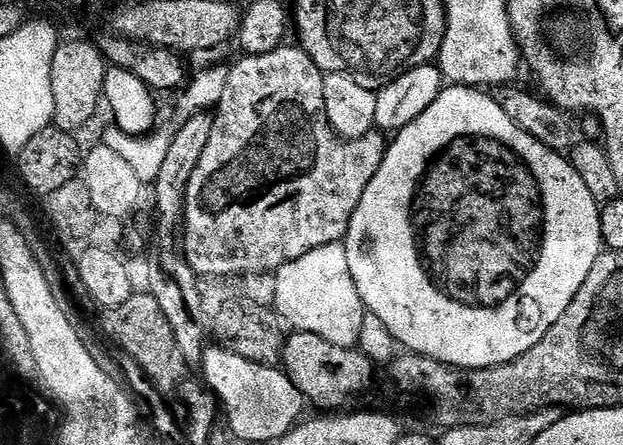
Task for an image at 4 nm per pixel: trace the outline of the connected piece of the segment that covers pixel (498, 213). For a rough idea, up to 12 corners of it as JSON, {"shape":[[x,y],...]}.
{"shape":[[491,93],[391,139],[344,236],[367,313],[462,370],[521,358],[600,206]]}

